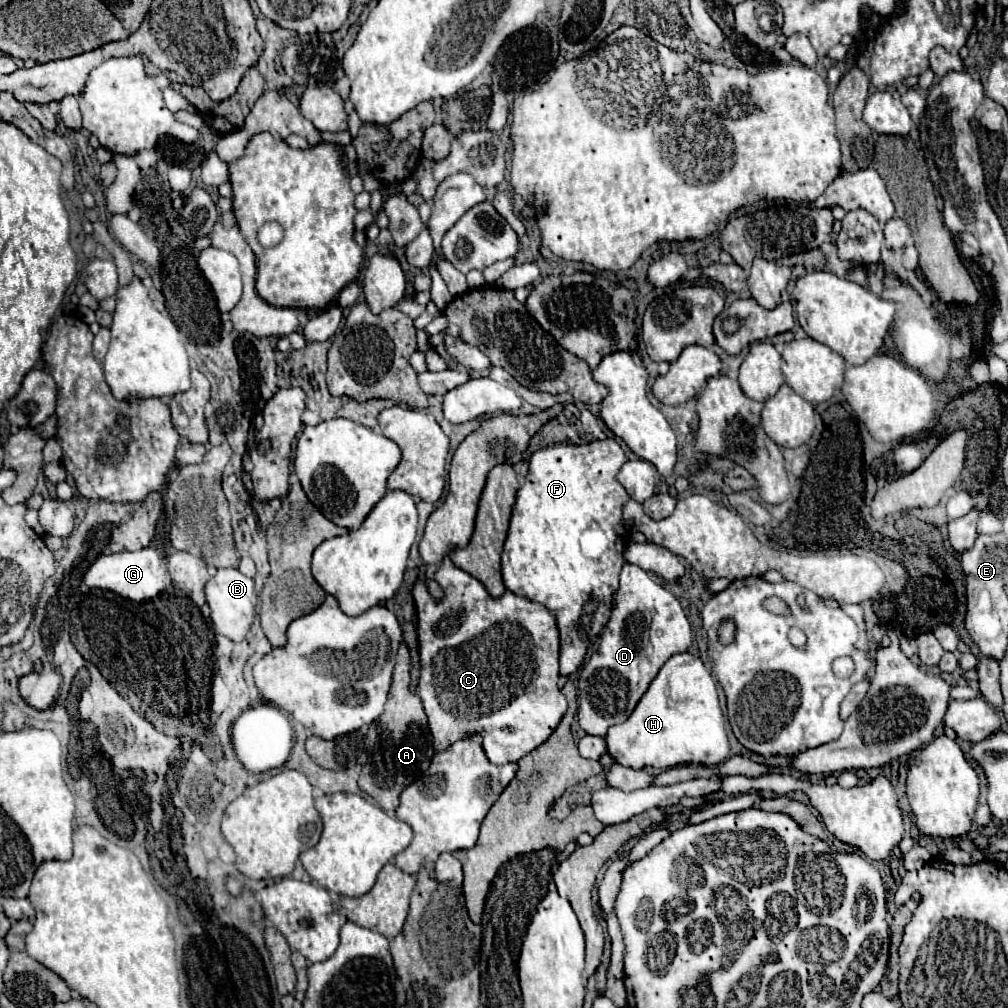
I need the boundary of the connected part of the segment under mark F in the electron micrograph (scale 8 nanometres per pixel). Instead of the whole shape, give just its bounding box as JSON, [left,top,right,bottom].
[502,438,628,676]

